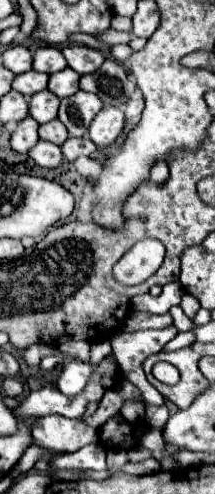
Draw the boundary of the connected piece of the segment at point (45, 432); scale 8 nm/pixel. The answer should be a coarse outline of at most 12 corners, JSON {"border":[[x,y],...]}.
{"border":[[38,417],[34,443],[74,453],[98,433],[80,419]]}

